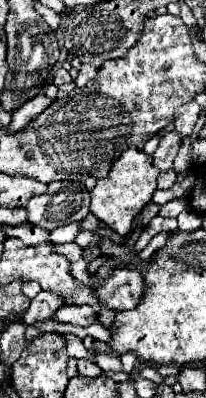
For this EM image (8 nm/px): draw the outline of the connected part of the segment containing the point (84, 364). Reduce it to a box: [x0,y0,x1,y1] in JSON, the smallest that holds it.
[77,358,101,376]

